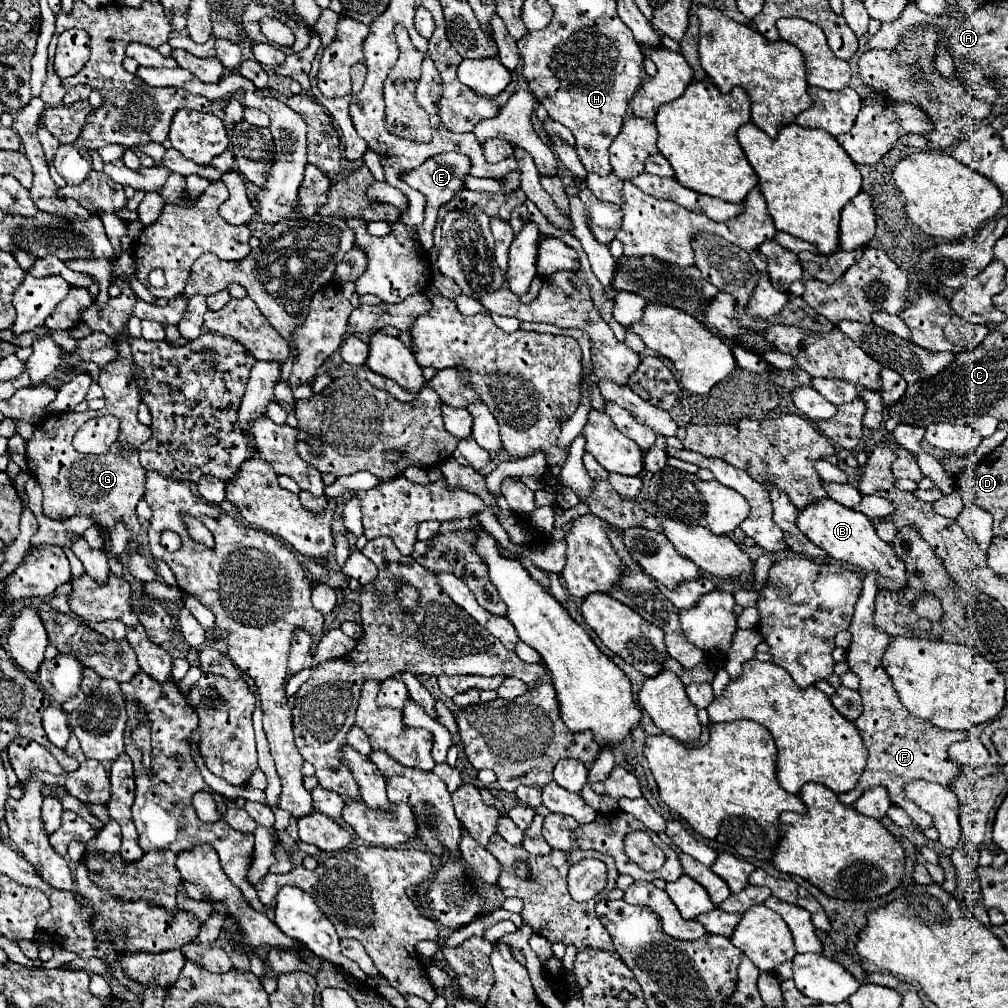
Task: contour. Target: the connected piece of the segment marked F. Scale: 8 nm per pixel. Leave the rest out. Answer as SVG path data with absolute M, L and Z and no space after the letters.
M866 573L864 585L862 585L862 597L856 603L856 613L854 613L854 619L850 623L850 629L848 629L852 633L852 643L848 647L846 663L848 663L850 671L854 671L860 677L860 689L858 691L862 695L864 711L854 723L862 731L862 739L864 739L864 745L866 745L870 755L868 755L868 765L866 765L858 785L852 791L842 793L840 801L846 805L852 805L866 789L876 787L876 785L884 785L890 793L890 801L894 805L902 807L910 815L912 827L918 831L924 831L928 827L934 827L934 823L932 823L934 819L930 815L926 815L924 811L920 811L914 803L910 803L904 797L902 789L912 779L934 781L934 783L950 787L952 781L962 771L962 767L956 765L956 761L952 757L948 757L948 747L950 747L950 743L966 739L968 733L966 731L938 729L938 727L930 725L930 721L922 721L922 719L914 717L898 701L898 695L894 693L894 685L890 681L890 675L886 673L886 669L882 669L882 653L886 653L886 649L890 647L890 641L896 635L882 633L880 629L874 629L876 593L878 593L878 573Z

